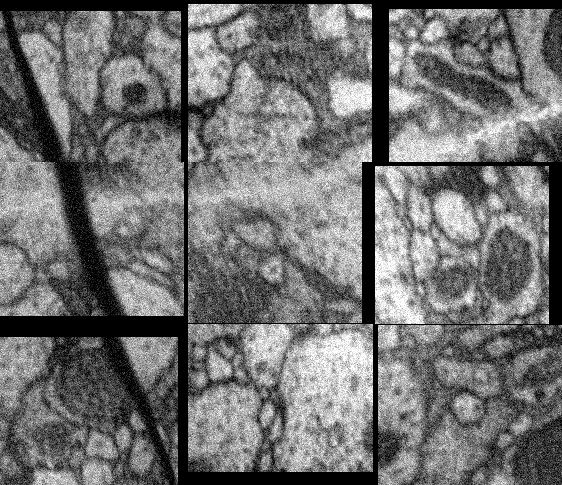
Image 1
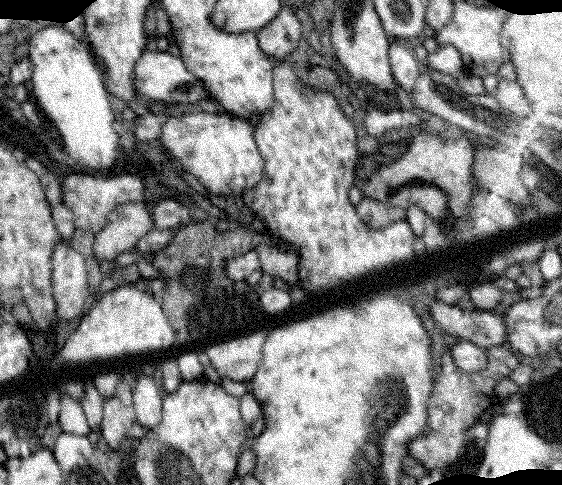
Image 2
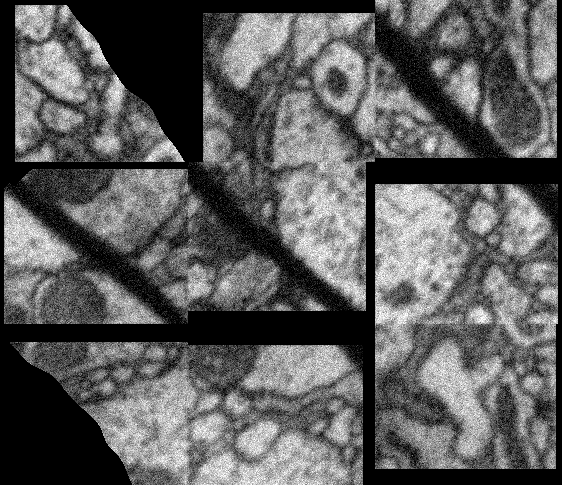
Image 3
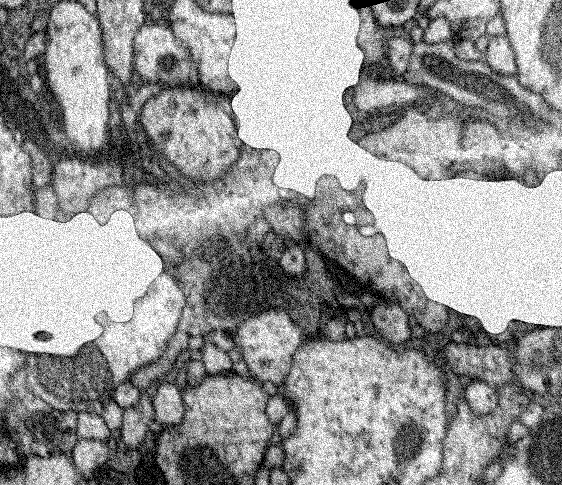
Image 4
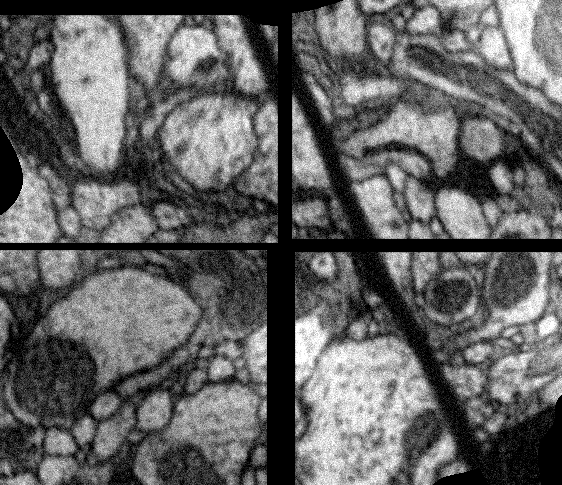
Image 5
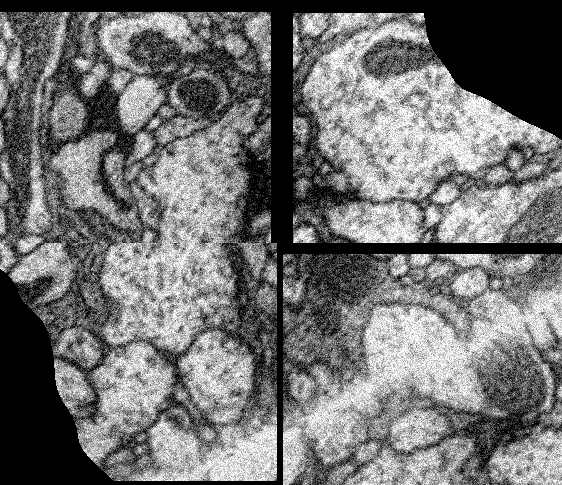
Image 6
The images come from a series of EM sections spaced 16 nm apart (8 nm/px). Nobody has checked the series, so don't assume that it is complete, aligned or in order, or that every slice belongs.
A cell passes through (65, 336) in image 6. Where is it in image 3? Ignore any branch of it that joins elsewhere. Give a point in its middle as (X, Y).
(63, 120)

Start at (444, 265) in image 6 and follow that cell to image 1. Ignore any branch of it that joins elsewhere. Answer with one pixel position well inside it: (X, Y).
(199, 381)

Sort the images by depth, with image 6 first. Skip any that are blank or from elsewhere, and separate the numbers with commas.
6, 2, 5, 4, 1, 3

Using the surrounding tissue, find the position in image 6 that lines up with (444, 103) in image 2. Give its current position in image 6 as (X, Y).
(31, 203)

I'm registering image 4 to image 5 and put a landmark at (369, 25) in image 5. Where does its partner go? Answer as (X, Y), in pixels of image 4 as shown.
(387, 37)

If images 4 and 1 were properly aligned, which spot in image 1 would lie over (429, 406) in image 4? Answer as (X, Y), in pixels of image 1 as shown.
(410, 413)

